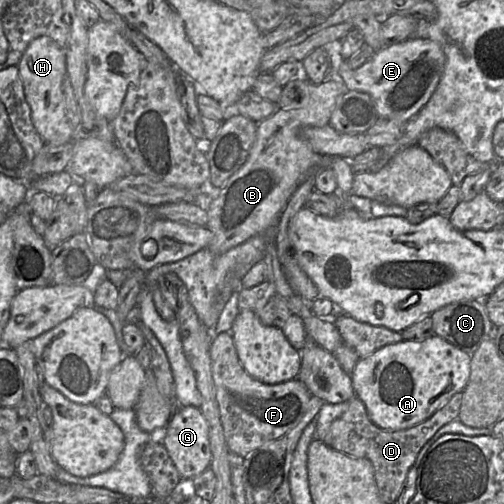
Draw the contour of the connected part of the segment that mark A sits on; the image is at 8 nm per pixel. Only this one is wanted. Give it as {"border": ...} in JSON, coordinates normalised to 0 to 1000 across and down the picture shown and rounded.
{"border":[[[871,667],[772,683],[716,710],[696,754],[734,833],[766,855],[817,849],[851,831],[893,790],[919,778],[933,750],[935,706]]]}

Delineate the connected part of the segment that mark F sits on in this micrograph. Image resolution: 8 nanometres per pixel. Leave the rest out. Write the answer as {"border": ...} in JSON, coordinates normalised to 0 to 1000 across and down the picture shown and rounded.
{"border":[[[456,659],[423,669],[417,708],[444,867],[458,897],[486,909],[518,885],[562,867],[593,841],[619,788],[593,752],[534,764],[498,748],[474,716]]]}

